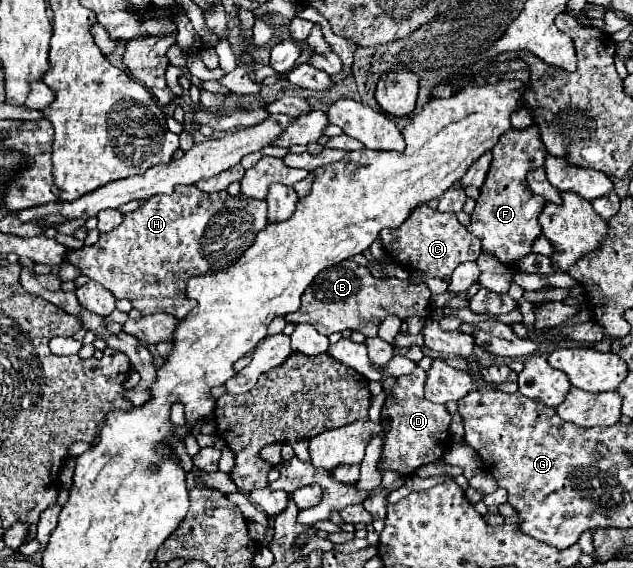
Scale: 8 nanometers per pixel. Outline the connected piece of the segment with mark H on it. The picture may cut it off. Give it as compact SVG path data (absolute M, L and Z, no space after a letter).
M176 186L172 194L152 196L142 208L124 214L124 222L110 230L100 232L94 246L82 246L68 254L68 260L88 278L100 282L106 290L114 292L116 298L126 298L132 302L142 316L166 312L176 318L186 318L196 306L196 300L188 300L186 284L192 276L218 272L230 268L256 240L256 234L266 228L266 200L248 200L242 194L230 196L228 192L206 194L196 186Z

